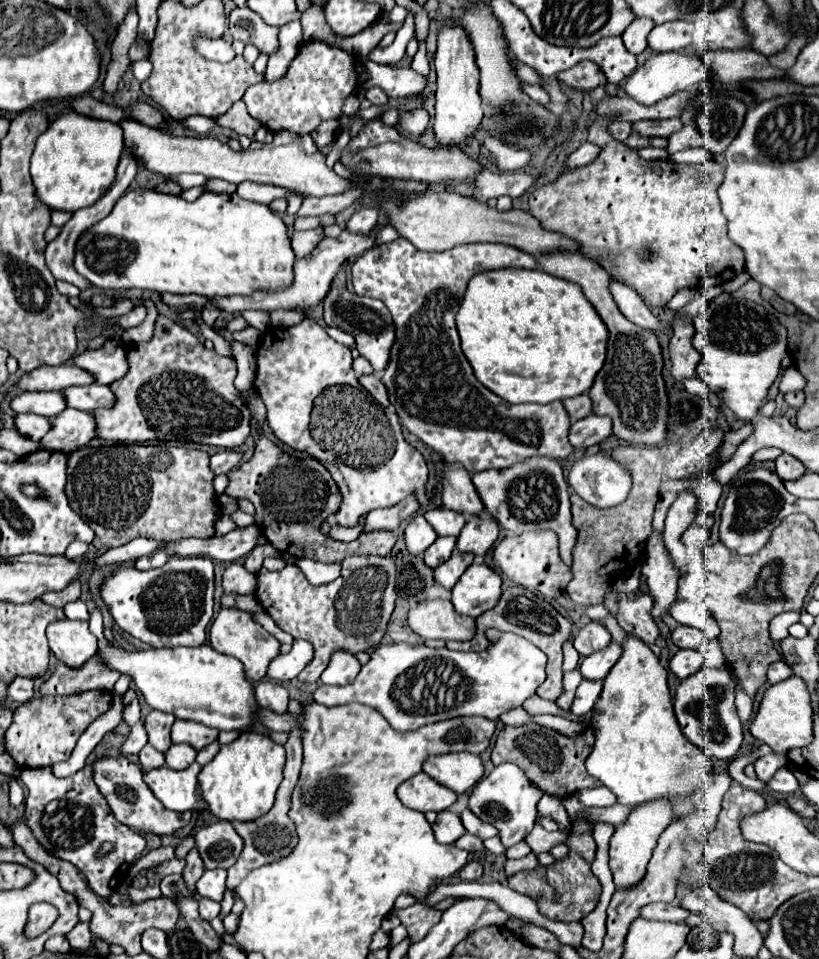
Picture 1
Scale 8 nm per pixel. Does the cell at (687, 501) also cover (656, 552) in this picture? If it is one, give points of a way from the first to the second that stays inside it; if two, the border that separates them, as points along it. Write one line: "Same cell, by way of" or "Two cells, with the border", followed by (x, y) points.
Two cells, with the border (677, 571), (673, 560), (670, 559), (669, 551), (665, 548), (663, 530), (665, 529), (665, 520), (669, 508), (678, 498), (679, 494)

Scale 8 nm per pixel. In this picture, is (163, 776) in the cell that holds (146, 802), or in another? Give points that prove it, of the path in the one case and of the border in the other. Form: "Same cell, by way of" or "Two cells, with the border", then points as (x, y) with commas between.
Two cells, with the border (143, 772), (146, 785), (164, 804), (165, 808), (177, 812), (191, 811), (193, 814)

